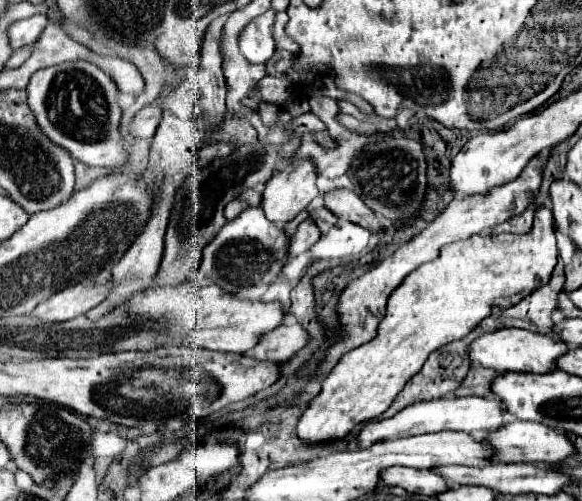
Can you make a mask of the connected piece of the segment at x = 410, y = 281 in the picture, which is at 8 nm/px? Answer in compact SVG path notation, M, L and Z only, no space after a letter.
M539 207L535 213L533 229L523 235L501 233L501 235L471 235L469 239L445 245L433 263L425 263L409 273L403 283L391 293L387 301L387 315L379 325L379 333L369 343L347 351L331 373L323 379L319 395L315 395L309 405L305 405L303 415L297 423L297 437L305 443L333 443L345 439L355 425L377 419L393 403L403 385L421 369L429 353L441 349L443 345L465 337L473 331L493 309L509 309L525 299L531 291L543 287L557 263L555 247L555 223L553 213L547 207Z

